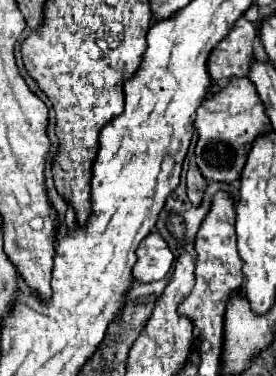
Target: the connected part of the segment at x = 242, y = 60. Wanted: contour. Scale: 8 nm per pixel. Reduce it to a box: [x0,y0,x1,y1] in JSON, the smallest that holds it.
[208,18,256,82]

